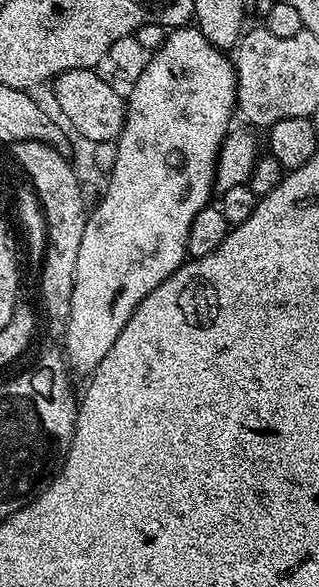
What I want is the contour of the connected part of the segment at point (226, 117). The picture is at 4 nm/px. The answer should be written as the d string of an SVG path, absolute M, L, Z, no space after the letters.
M200 26L175 27L166 35L169 36L162 41L161 48L157 52L154 50L150 54L149 63L143 69L142 75L128 88L127 102L125 104L125 124L121 130L121 136L115 140L117 152L115 153L113 170L107 175L109 184L105 187L105 196L102 197L101 204L94 211L92 208L88 212L83 237L79 241L79 257L75 260L75 277L71 289L71 313L63 336L66 355L64 358L67 360L74 376L88 377L93 374L93 371L99 365L99 361L103 361L103 357L107 357L107 353L111 353L111 345L115 345L115 337L119 337L123 325L127 325L131 313L135 313L135 309L141 304L143 297L147 297L147 293L151 293L156 287L163 285L163 281L167 281L167 277L174 275L181 268L182 263L186 262L187 233L191 233L191 221L195 221L199 209L210 206L212 199L209 198L212 195L214 198L215 195L214 179L216 177L217 155L220 153L225 135L231 130L233 115L235 119L237 69L234 60L224 50L213 45L203 35Z

